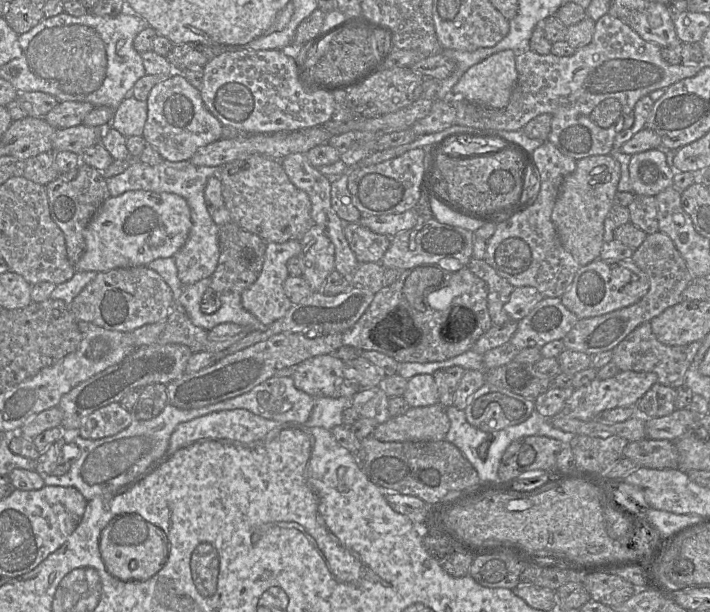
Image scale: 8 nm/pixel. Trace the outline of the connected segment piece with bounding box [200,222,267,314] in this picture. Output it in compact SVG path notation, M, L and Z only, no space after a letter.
M233 222L219 226L218 241L219 259L217 267L200 303L200 309L205 314L212 314L219 309L221 305L220 296L223 293L241 293L256 281L263 266L267 244L257 235L242 229Z

